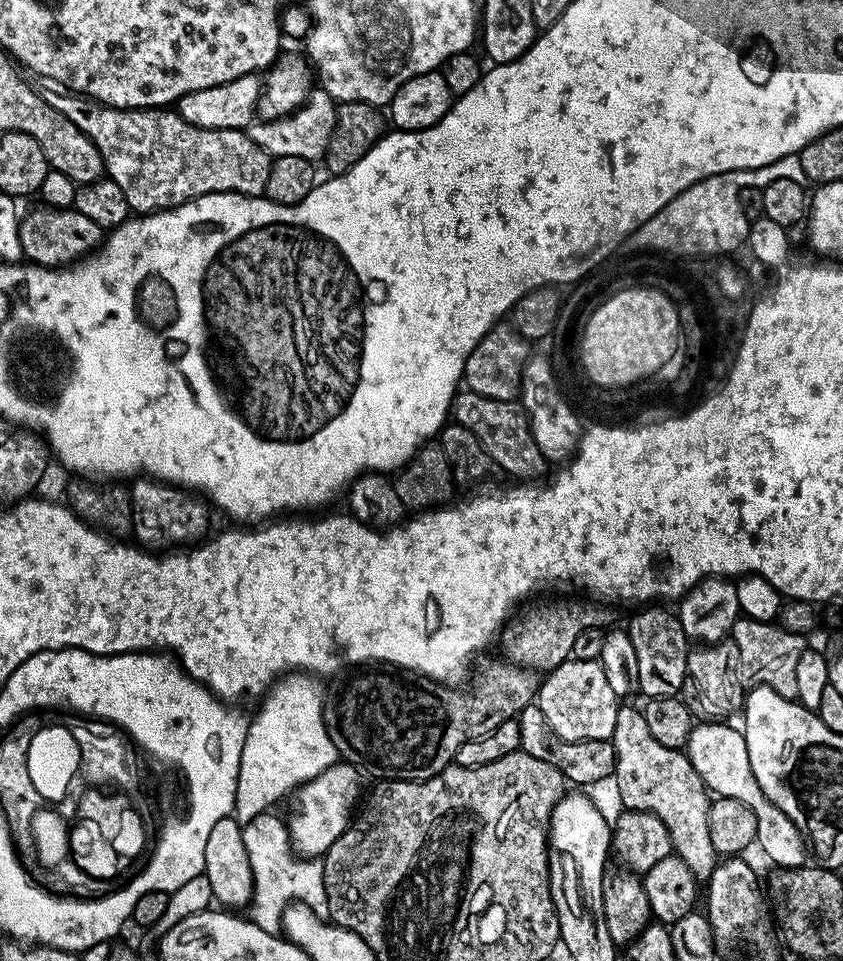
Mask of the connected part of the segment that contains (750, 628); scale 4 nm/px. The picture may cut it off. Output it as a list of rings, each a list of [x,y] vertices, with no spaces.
[[[741,618],[734,622],[730,633],[738,646],[740,679],[745,685],[765,684],[782,698],[796,700],[798,694],[798,658],[802,658],[806,647],[805,637],[794,634],[779,623]]]

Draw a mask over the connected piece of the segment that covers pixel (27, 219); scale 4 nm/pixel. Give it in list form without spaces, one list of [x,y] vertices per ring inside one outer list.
[[[39,206],[33,212],[23,213],[20,222],[20,245],[24,251],[23,259],[25,261],[38,264],[42,268],[59,268],[61,266],[71,266],[77,260],[93,253],[97,248],[101,247],[102,241],[105,239],[106,232],[98,226],[98,222],[86,218],[86,214],[77,212],[75,207],[54,208],[47,206]]]

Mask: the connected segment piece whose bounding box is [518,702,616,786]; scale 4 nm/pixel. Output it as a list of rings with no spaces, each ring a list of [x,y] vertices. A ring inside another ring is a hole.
[[[527,704],[518,713],[520,721],[520,747],[526,754],[534,758],[542,758],[542,762],[550,762],[564,773],[573,785],[595,785],[596,780],[606,778],[616,771],[616,748],[611,740],[563,740],[546,722],[546,714],[542,714],[539,704]]]

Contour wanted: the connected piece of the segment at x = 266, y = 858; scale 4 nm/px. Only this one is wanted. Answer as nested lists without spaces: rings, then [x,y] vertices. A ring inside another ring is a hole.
[[[271,811],[263,812],[255,816],[252,821],[243,825],[246,852],[249,854],[250,870],[253,871],[253,892],[250,901],[250,919],[268,932],[279,933],[281,920],[292,901],[300,901],[313,908],[320,917],[328,916],[328,899],[326,898],[326,886],[323,884],[323,866],[316,858],[305,858],[297,854],[292,846],[292,840],[288,837],[288,826],[283,819],[272,816]]]

